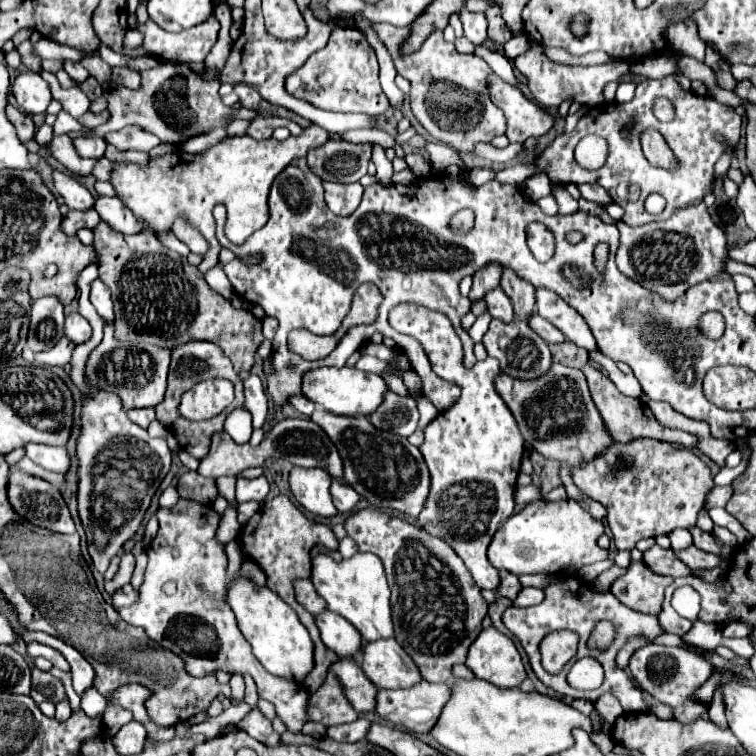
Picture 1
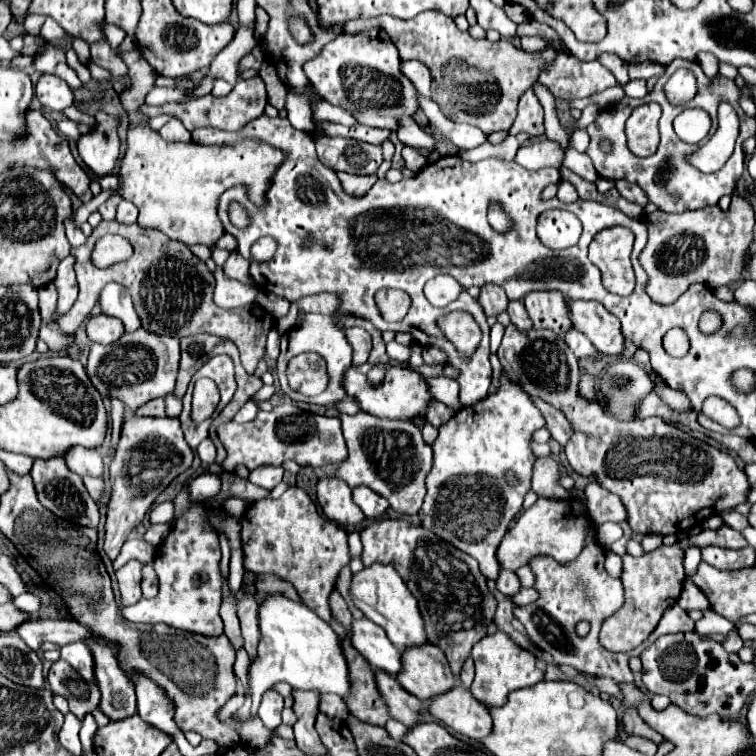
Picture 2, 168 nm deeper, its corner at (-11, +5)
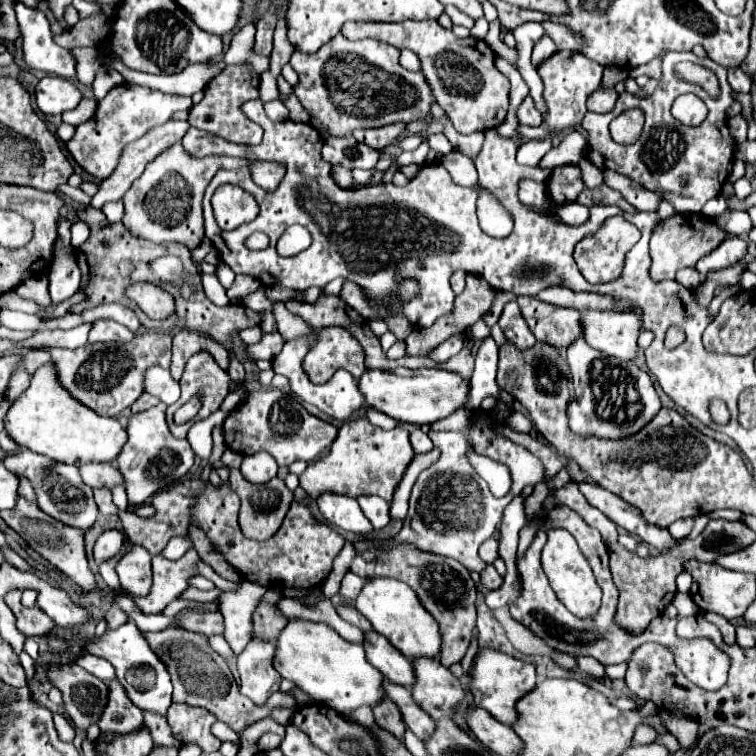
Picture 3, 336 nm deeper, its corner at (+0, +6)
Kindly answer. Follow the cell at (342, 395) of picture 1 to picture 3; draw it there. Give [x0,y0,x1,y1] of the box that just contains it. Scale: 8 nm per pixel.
[359,368,467,424]

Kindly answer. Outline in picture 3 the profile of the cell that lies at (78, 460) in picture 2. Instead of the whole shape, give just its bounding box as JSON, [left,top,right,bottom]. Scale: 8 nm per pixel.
[79,462,123,488]

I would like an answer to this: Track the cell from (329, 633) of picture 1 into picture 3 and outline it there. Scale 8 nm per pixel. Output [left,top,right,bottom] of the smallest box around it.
[363,632,413,688]

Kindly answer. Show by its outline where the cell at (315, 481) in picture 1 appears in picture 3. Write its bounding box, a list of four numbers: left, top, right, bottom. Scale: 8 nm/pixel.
[317,492,373,534]

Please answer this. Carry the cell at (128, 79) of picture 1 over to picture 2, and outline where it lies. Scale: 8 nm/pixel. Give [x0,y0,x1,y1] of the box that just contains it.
[100,21,124,51]

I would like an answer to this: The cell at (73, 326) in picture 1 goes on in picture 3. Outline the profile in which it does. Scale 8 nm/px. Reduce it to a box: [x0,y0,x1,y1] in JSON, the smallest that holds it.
[89,320,133,342]

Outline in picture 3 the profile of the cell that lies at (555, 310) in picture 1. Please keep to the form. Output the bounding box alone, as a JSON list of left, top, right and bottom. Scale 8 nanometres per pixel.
[581,312,641,360]

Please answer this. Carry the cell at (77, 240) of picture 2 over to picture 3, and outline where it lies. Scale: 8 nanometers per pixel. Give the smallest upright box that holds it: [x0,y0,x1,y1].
[49,248,81,302]

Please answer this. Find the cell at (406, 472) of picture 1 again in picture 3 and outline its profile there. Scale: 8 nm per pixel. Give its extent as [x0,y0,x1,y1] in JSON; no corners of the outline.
[299,418,415,502]

